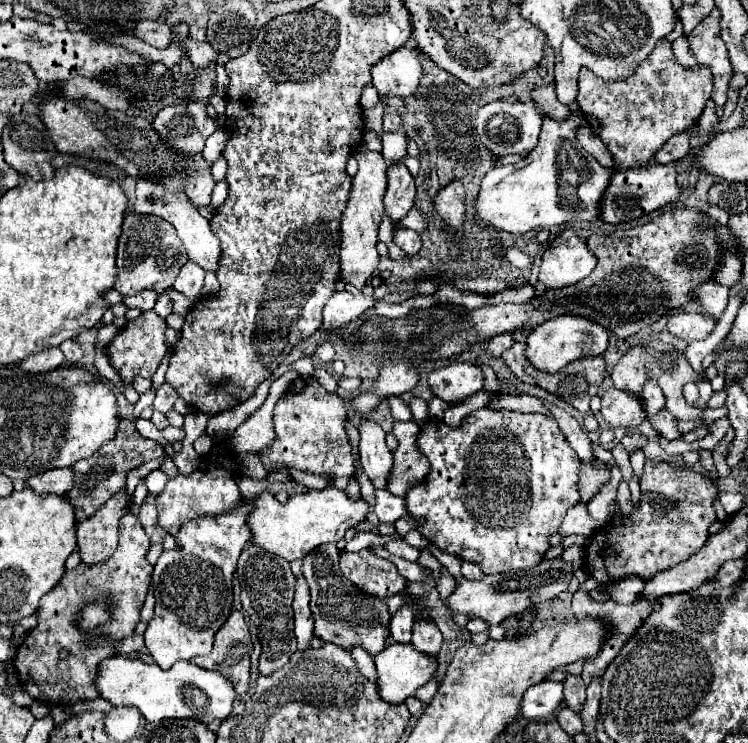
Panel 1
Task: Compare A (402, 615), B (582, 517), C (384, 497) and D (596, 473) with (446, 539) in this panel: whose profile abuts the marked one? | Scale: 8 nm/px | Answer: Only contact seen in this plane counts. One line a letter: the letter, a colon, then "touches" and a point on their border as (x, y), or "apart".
A: apart
B: touches (565, 515)
C: touches (406, 504)
D: touches (578, 481)

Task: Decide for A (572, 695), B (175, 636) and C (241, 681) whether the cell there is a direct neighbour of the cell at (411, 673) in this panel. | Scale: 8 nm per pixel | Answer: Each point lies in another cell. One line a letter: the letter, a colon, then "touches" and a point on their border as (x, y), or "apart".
A: apart
B: apart
C: apart

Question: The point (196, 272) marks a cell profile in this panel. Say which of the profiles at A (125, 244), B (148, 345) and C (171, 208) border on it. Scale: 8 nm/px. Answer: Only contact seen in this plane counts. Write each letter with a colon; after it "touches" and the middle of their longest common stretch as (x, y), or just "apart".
A: touches (177, 274)
B: apart
C: touches (198, 265)

